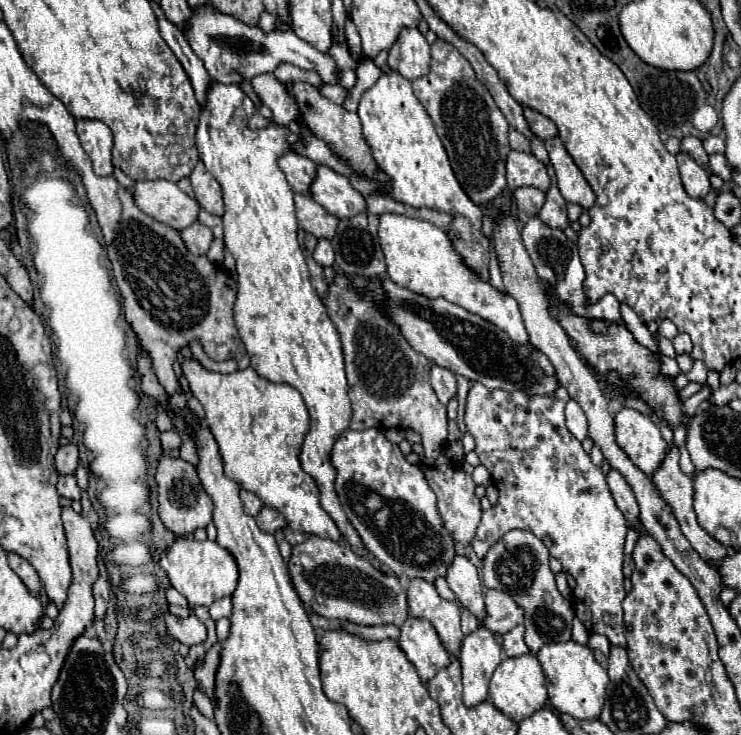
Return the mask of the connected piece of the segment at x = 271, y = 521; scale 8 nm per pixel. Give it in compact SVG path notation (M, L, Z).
M263 507L263 511L255 517L255 521L257 521L259 529L265 533L275 533L277 529L283 529L287 525L283 515L279 511L275 511L273 507Z

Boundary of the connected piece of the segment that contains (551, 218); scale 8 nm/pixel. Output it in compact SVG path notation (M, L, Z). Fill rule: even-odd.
M549 169L549 177L551 177L551 187L547 191L547 199L545 199L543 209L539 211L539 217L551 229L565 229L569 225L569 219L567 219L567 203L565 203L563 195L557 189L553 169Z

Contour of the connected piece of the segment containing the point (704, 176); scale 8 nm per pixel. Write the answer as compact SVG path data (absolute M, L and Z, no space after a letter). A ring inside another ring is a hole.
M679 153L677 161L679 161L679 171L685 191L695 199L703 199L711 191L709 173L701 165L697 165L687 153Z

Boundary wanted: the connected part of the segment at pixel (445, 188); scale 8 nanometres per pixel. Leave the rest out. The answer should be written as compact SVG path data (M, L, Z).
M397 71L383 73L373 87L369 87L359 101L359 117L363 123L363 135L367 143L371 145L373 157L379 163L381 171L385 171L391 177L391 183L387 187L379 187L379 183L365 181L363 177L357 177L347 169L347 163L343 163L321 139L315 135L307 135L305 143L297 141L295 151L313 159L319 165L327 165L335 169L337 173L343 173L351 179L353 187L363 193L365 197L373 191L381 191L395 201L413 205L413 207L431 207L439 211L449 211L453 215L451 229L447 231L449 239L453 241L459 255L463 255L465 263L475 269L481 279L489 279L489 241L481 233L481 207L475 207L467 195L463 195L463 189L459 187L459 181L453 175L453 169L449 165L449 157L445 153L445 147L435 133L435 123L419 103L419 99L413 95L411 81L399 75Z

